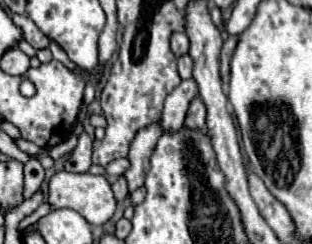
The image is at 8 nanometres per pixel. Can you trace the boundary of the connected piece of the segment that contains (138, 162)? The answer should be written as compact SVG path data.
M153 122L145 128L141 128L133 142L131 142L131 148L129 148L129 168L125 172L125 178L127 178L127 184L129 184L129 192L133 192L135 188L143 186L145 182L145 174L149 170L149 156L153 154L155 150L155 144L157 144L157 138L163 134L161 130L161 122Z

